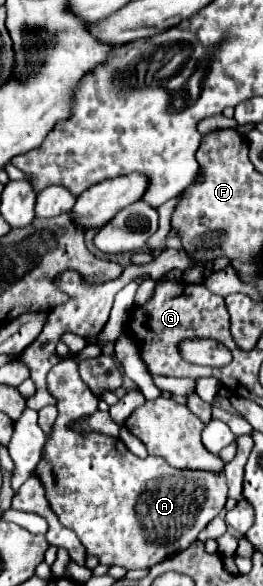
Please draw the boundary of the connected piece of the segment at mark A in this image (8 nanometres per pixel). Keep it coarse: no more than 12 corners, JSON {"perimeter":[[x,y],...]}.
{"perimeter":[[50,369],[36,475],[100,565],[150,569],[222,511],[224,473],[76,431],[98,409]]}

